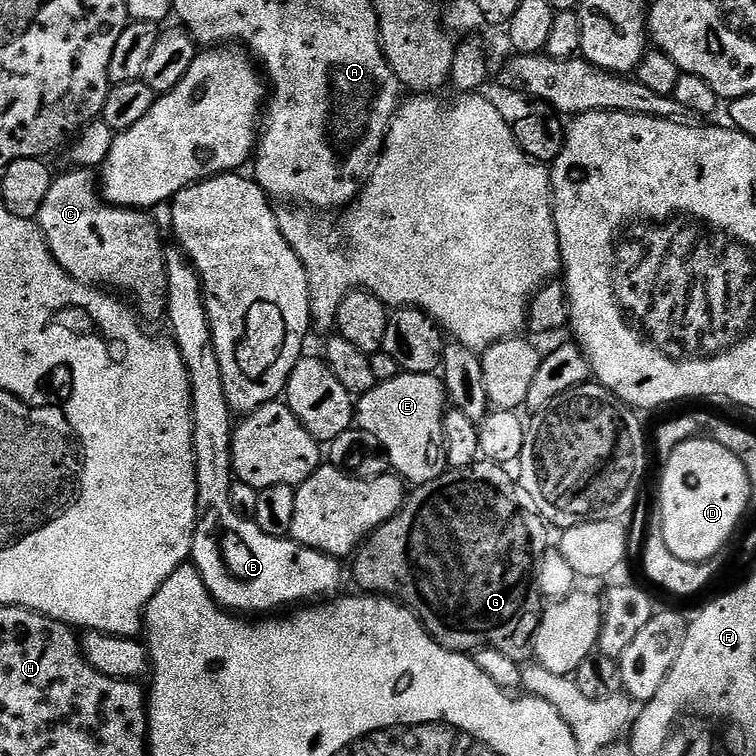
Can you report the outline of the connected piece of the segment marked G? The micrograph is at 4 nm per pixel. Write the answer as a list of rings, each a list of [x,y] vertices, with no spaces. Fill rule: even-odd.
[[[477,462],[470,468],[446,470],[438,478],[434,478],[434,482],[426,482],[413,487],[407,493],[404,505],[382,527],[371,532],[355,553],[351,561],[353,564],[352,572],[350,568],[350,576],[351,579],[352,576],[356,579],[356,584],[360,587],[357,589],[364,594],[380,593],[389,598],[395,598],[417,616],[424,629],[434,637],[438,644],[452,652],[475,654],[481,648],[493,648],[506,654],[506,658],[514,658],[518,662],[527,661],[534,652],[536,627],[540,625],[542,615],[542,597],[536,588],[536,562],[546,551],[546,543],[544,544],[546,521],[536,515],[535,511],[530,510],[528,501],[522,498],[513,473],[511,476],[508,472],[511,471],[507,467],[498,464]]]

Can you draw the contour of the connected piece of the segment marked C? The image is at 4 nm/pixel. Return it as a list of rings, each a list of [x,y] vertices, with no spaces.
[[[71,171],[65,176],[57,175],[53,179],[50,194],[46,194],[46,202],[42,202],[38,223],[48,243],[48,251],[67,276],[73,276],[75,280],[83,280],[93,286],[109,284],[104,286],[109,289],[117,288],[112,289],[117,293],[129,292],[136,299],[135,307],[141,317],[149,316],[156,320],[160,316],[161,319],[166,312],[168,279],[164,269],[166,241],[160,237],[159,226],[148,217],[151,215],[147,211],[138,208],[115,208],[103,200],[97,177],[91,171]]]

